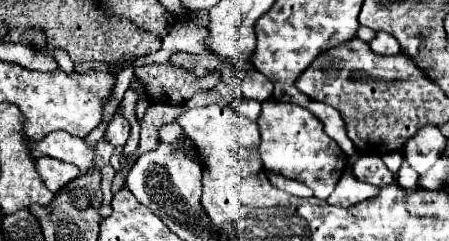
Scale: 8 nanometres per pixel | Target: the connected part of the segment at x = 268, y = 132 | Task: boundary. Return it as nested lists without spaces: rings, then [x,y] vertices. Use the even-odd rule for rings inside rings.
[[[268,98],[262,102],[262,112],[258,118],[258,128],[262,134],[260,144],[260,156],[266,164],[268,174],[280,174],[292,180],[298,180],[312,188],[314,196],[320,200],[328,200],[328,196],[334,191],[334,186],[340,180],[342,172],[348,166],[346,154],[336,146],[328,134],[324,134],[324,126],[320,126],[320,120],[296,104],[278,102],[274,98]],[[270,108],[270,112],[268,112]],[[324,162],[324,166],[320,164]]]

